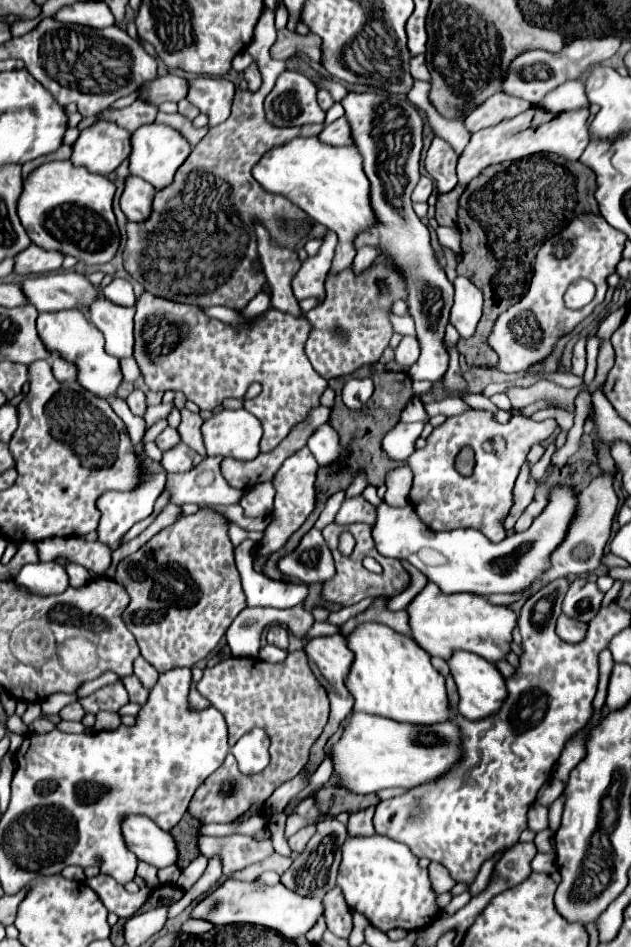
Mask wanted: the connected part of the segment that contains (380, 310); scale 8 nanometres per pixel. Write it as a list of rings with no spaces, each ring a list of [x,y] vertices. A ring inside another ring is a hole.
[[[390,261],[386,263],[372,263],[368,269],[354,273],[352,265],[346,267],[340,273],[328,273],[326,275],[326,299],[320,307],[312,309],[306,313],[308,321],[312,323],[312,335],[306,343],[306,355],[312,363],[312,367],[324,377],[324,379],[332,379],[332,377],[340,377],[340,375],[348,375],[352,371],[356,371],[358,367],[366,365],[366,363],[376,363],[382,355],[382,351],[388,347],[388,341],[394,333],[394,327],[390,323],[390,313],[392,313],[392,305],[398,299],[406,299],[408,297],[408,285],[406,285],[406,277],[404,273]],[[336,329],[342,329],[348,333],[346,341],[338,341],[338,337],[334,335]]]

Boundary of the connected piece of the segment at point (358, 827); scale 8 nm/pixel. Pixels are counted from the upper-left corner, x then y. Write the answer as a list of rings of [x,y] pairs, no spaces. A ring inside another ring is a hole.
[[[372,807],[368,811],[352,813],[350,821],[348,821],[348,835],[350,837],[368,837],[368,835],[374,835],[372,815],[374,815]]]

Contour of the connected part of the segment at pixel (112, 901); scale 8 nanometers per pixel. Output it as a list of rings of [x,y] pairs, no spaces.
[[[102,873],[92,879],[86,879],[86,883],[96,891],[96,895],[100,897],[100,901],[106,905],[109,912],[124,919],[134,916],[151,895],[151,889],[147,886],[136,893],[128,893],[120,883]]]

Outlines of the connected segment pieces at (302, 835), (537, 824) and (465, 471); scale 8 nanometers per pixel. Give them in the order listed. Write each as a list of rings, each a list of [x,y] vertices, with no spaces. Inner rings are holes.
[[[308,825],[308,827],[300,829],[296,835],[292,835],[292,837],[288,839],[290,849],[292,849],[294,853],[302,853],[302,851],[304,851],[304,847],[306,847],[306,843],[312,839],[312,835],[314,835],[314,833],[316,833],[316,825]]]
[[[534,803],[528,811],[528,829],[538,833],[538,831],[544,831],[546,827],[548,827],[548,807]]]
[[[464,449],[458,453],[456,457],[456,471],[460,471],[462,475],[472,475],[474,471],[474,451],[472,449]]]

